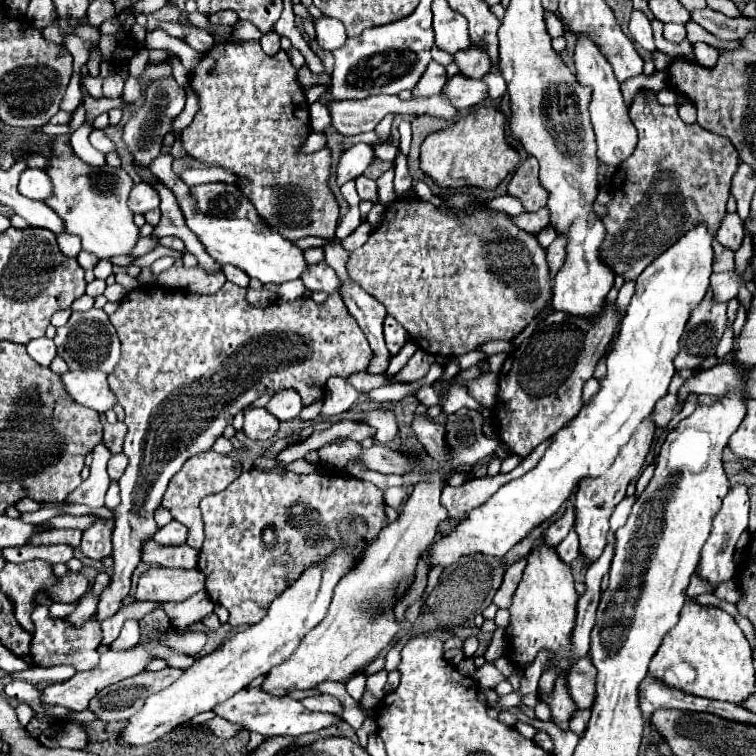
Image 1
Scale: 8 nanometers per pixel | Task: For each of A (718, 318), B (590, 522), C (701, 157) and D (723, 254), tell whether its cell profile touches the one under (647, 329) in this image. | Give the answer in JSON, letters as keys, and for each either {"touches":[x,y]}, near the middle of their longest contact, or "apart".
{"A":{"touches":[684,329]},"B":{"touches":[617,454]},"C":{"touches":[675,242]},"D":{"touches":[713,256]}}

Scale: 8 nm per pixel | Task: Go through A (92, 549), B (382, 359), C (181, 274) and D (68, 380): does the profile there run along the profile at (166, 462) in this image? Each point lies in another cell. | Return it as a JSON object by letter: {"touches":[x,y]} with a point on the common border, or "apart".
{"A":{"touches":[111,538]},"B":{"touches":[361,330]},"C":{"touches":[191,292]},"D":{"touches":[111,390]}}

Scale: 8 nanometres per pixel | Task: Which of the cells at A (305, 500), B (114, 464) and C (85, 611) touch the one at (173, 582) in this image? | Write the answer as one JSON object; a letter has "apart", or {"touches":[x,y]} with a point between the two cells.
{"A":{"touches":[204,577]},"B":"apart","C":"apart"}

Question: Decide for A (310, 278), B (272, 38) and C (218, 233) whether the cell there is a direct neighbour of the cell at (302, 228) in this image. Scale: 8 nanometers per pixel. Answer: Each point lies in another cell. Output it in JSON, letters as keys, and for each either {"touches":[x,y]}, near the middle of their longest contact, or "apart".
{"A":"apart","B":{"touches":[265,49]},"C":{"touches":[278,232]}}

